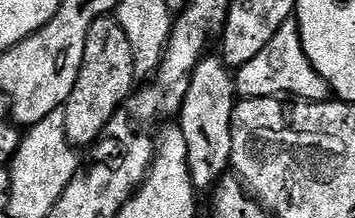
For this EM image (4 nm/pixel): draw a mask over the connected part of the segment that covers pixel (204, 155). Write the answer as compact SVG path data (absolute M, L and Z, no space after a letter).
M209 54L204 60L197 63L185 101L179 113L179 123L183 130L183 138L187 138L187 162L191 170L193 187L198 190L212 189L217 181L222 179L231 168L231 118L235 103L235 76L227 67L220 55Z

